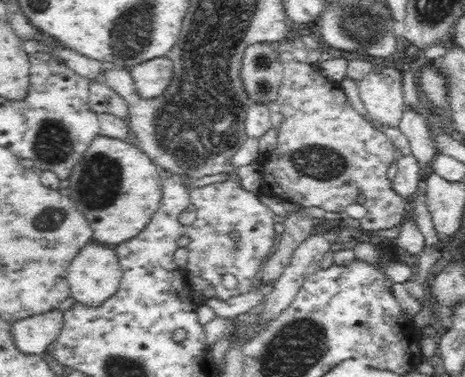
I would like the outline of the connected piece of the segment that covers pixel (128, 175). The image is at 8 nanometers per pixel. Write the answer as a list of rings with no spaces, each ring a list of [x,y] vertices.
[[[98,134],[93,137],[82,159],[69,175],[69,196],[87,217],[93,229],[93,239],[104,245],[114,246],[136,237],[148,225],[162,199],[162,179],[159,166],[128,139],[121,140]]]

